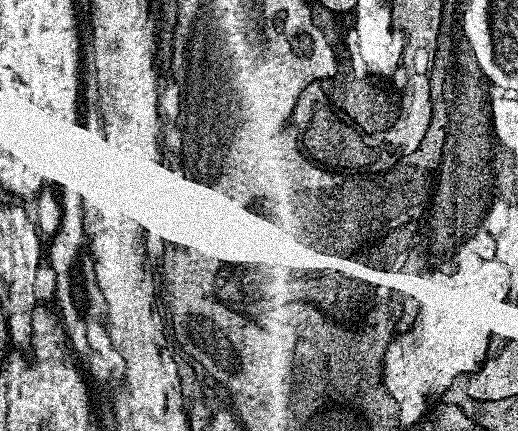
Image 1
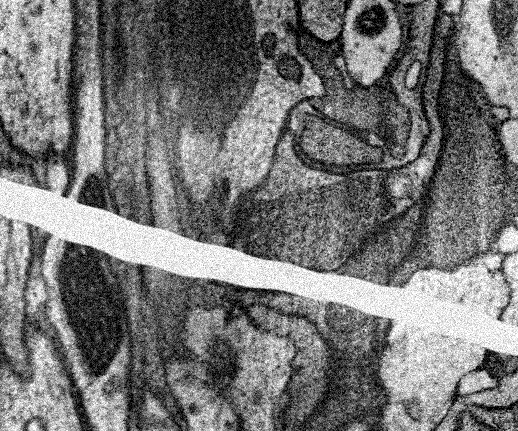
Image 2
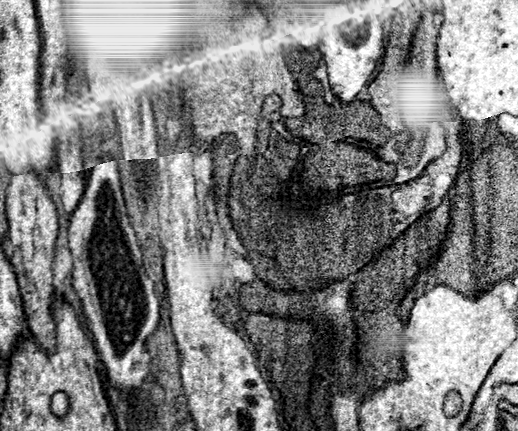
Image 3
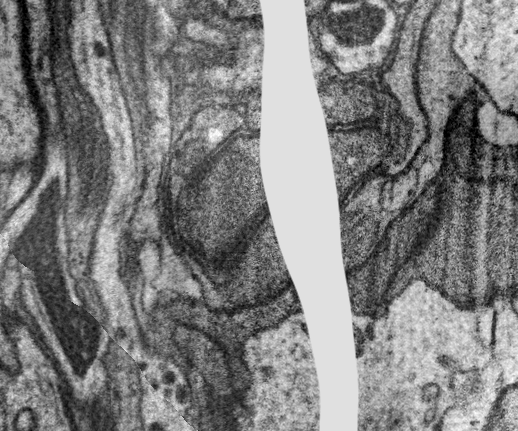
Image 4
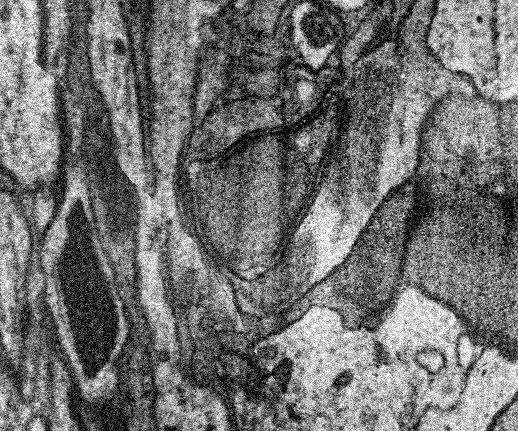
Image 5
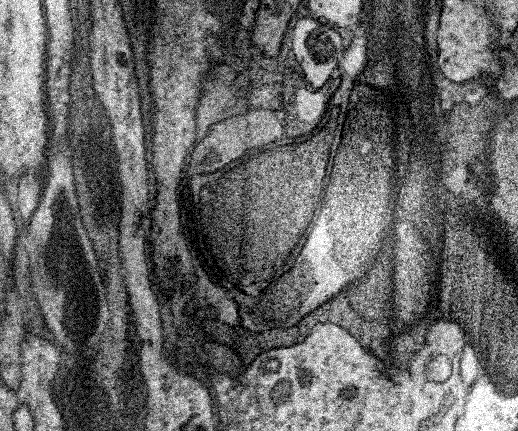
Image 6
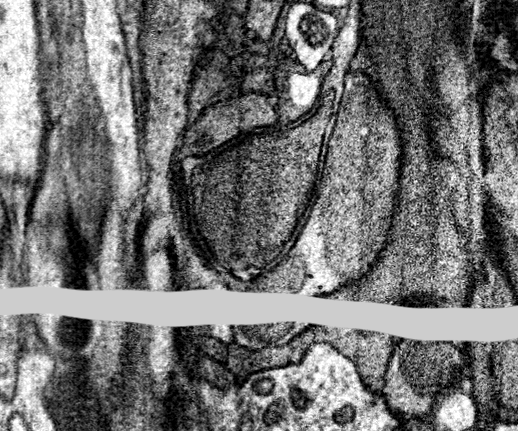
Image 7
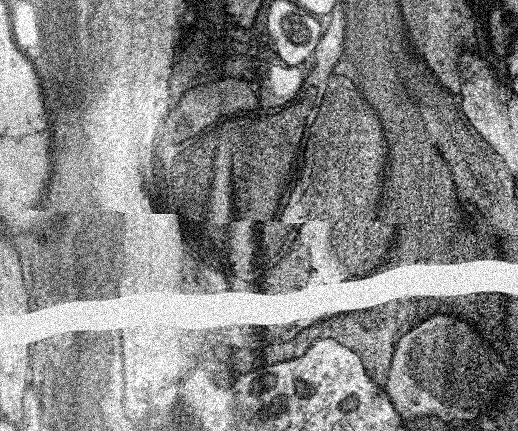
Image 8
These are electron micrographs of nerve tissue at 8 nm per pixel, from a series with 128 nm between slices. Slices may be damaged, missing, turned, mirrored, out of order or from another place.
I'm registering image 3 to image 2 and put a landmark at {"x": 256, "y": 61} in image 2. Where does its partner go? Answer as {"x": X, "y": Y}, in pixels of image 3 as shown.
{"x": 240, "y": 77}

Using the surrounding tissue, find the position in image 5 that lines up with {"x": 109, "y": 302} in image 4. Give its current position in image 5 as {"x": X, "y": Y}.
{"x": 162, "y": 324}

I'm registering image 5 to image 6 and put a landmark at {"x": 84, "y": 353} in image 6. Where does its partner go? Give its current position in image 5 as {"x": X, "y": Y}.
{"x": 93, "y": 366}

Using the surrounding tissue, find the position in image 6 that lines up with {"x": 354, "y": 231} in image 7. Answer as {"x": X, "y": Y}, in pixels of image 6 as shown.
{"x": 354, "y": 239}

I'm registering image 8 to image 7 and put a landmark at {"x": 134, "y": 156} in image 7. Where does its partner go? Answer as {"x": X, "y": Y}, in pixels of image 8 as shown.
{"x": 122, "y": 146}

